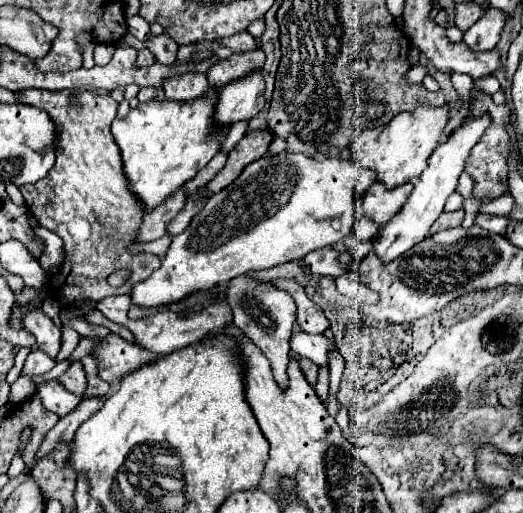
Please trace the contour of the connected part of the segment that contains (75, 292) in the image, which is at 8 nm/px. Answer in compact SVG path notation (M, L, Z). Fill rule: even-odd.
M25 89L25 91L21 91L21 101L29 103L33 107L45 109L49 113L49 117L57 123L55 167L49 171L49 175L45 179L41 179L33 185L19 187L25 197L25 205L27 205L29 213L39 221L39 225L57 233L63 239L65 261L61 263L59 271L47 279L45 289L47 289L49 297L53 297L55 301L63 301L65 305L71 307L73 303L83 303L83 301L99 303L101 299L105 299L109 295L131 293L131 287L135 283L145 281L155 269L159 269L159 257L141 259L141 257L135 257L129 253L129 247L139 243L137 233L139 233L143 217L147 215L147 209L143 207L143 201L135 193L131 193L129 179L125 179L125 171L123 171L121 151L111 135L111 123L117 115L119 103L107 91L91 91L91 89L81 89L81 91L75 91L75 89L63 89L63 91ZM141 261L147 261L147 265L143 267ZM125 267L131 271L129 281L117 289L111 287L107 283L107 277L113 271L125 269Z

